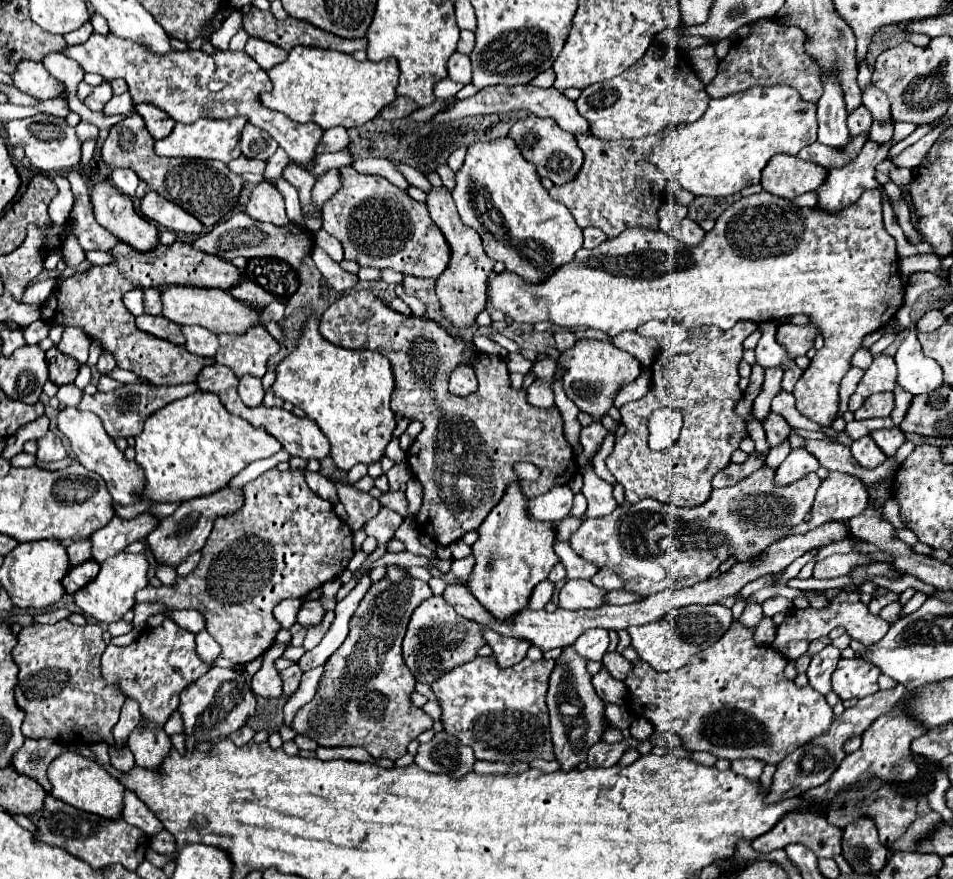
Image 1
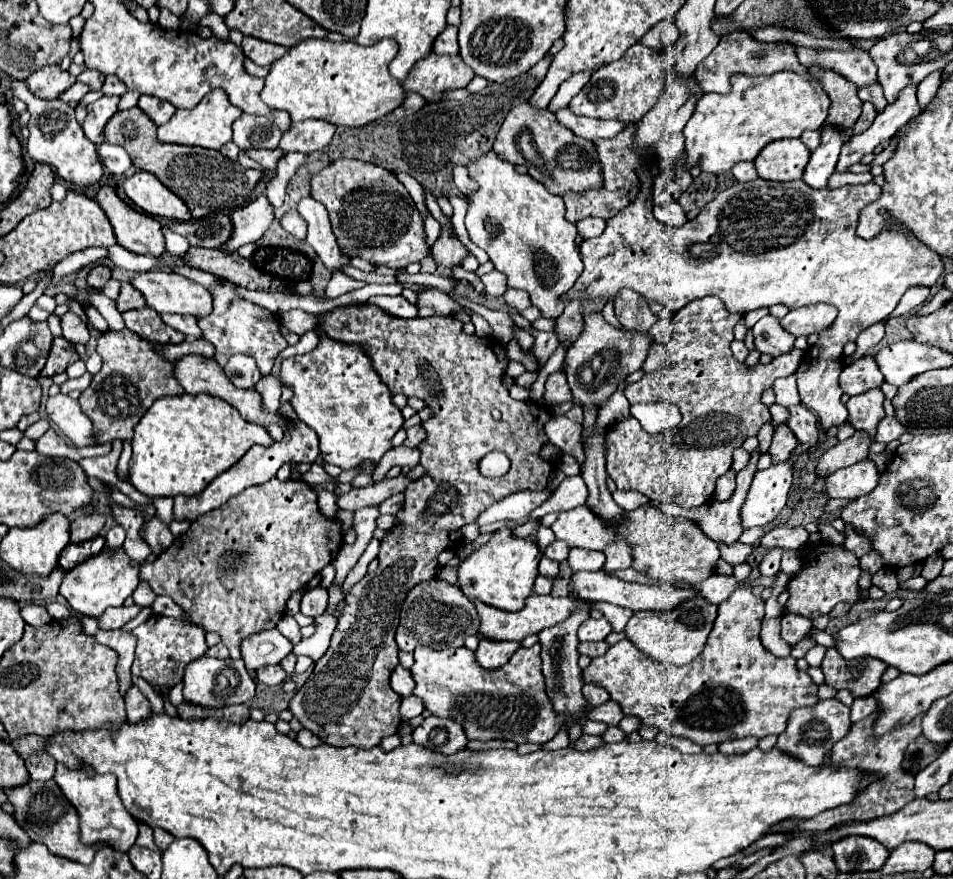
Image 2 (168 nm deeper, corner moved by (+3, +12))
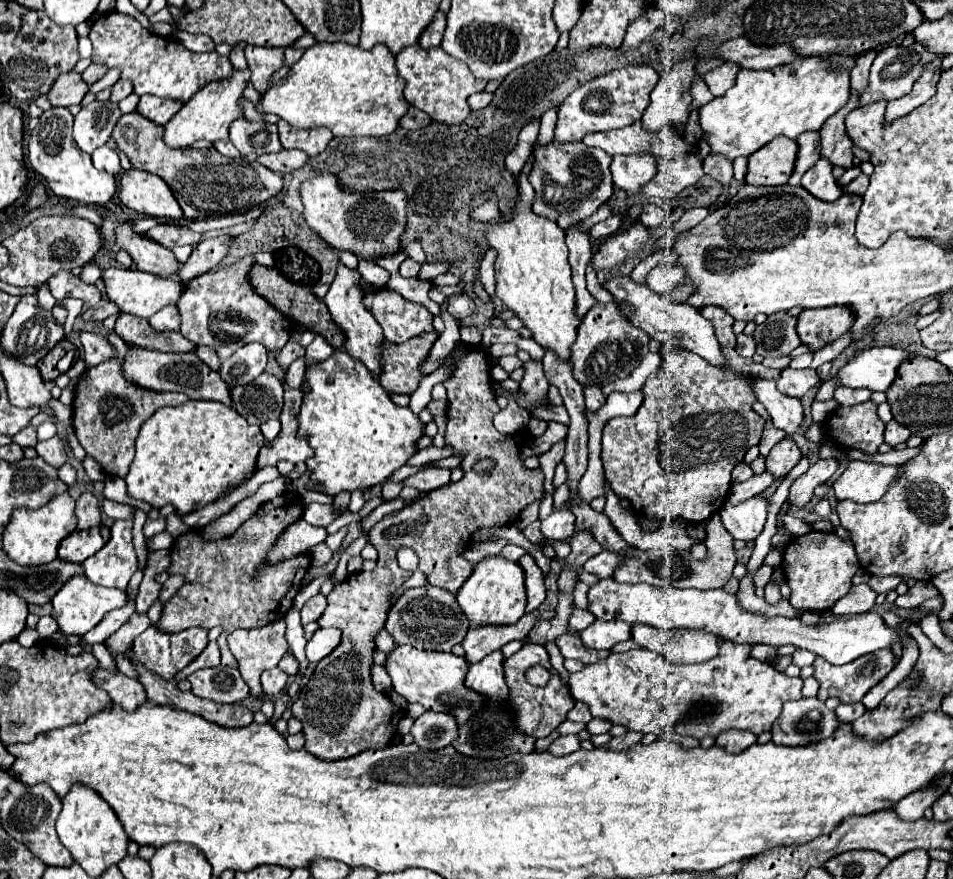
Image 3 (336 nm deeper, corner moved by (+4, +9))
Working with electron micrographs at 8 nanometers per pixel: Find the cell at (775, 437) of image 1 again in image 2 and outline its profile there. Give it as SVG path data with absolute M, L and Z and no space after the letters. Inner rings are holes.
M780 425L776 431L774 431L774 439L772 439L772 445L770 445L770 457L772 457L772 463L782 463L782 461L788 461L794 447L798 445L794 433L790 431L788 425Z

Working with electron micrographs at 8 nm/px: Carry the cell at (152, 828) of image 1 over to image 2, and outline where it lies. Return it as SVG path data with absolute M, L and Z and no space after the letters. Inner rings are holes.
M138 823L139 833L136 839L137 845L144 845L144 847L152 849L154 851L160 851L158 847L156 847L153 840L153 829L144 823Z

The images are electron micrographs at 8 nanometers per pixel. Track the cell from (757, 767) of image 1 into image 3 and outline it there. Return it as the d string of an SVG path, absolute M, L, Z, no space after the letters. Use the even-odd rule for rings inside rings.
M723 732L721 736L717 736L717 746L733 754L747 750L755 742L757 742L757 736L753 732Z

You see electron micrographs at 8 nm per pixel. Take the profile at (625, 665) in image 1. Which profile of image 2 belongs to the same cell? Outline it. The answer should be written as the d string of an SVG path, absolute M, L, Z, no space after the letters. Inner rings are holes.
M600 641L600 643L578 643L578 653L580 653L580 655L588 655L588 657L592 659L592 657L604 655L608 647L610 647L610 645L608 645L606 641Z

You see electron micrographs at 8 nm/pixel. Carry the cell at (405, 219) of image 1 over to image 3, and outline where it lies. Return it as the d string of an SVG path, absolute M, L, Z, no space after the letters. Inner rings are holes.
M329 172L303 182L299 190L307 226L315 230L329 246L365 260L377 260L399 252L401 236L407 228L407 196L403 190L355 192L343 186L339 178Z

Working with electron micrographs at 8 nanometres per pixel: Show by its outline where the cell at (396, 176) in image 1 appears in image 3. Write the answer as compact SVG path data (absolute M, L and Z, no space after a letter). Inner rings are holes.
M413 238L407 246L401 246L400 252L404 252L409 256L409 258L413 258L415 262L419 262L419 264L423 264L425 262L425 254L423 254L423 248L421 248L421 242L419 242L419 238Z

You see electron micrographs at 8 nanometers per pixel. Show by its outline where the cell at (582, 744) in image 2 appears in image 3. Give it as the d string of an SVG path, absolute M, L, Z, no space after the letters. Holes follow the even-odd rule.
M559 736L551 746L549 752L555 756L567 756L581 748L581 740L577 736Z

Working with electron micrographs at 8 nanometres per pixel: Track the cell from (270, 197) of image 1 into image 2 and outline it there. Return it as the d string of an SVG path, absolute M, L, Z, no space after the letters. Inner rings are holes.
M260 195L254 203L234 211L230 219L234 225L234 233L230 235L230 241L222 245L222 251L234 253L238 251L238 247L246 243L254 243L262 237L262 233L268 229L268 225L274 219L274 209L268 203L266 195Z

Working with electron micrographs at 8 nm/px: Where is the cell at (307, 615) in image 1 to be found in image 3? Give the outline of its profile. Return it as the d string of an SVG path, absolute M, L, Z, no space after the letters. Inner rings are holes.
M317 594L317 596L309 598L309 600L305 602L305 606L301 608L301 624L305 626L307 622L319 620L321 614L325 612L325 608L327 608L327 600L325 600L323 594Z

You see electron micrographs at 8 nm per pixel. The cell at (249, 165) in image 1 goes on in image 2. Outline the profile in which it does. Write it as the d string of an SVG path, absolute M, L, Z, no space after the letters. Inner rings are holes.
M248 149L246 153L248 153L250 159L254 159L256 163L260 163L264 169L270 169L270 171L274 171L276 165L278 165L278 161L284 157L280 149L274 149L274 151L266 151L266 149Z

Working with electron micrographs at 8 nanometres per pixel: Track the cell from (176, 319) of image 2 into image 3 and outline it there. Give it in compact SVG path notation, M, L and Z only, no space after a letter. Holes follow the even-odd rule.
M169 306L169 308L161 310L161 312L157 312L155 316L149 318L149 324L155 330L173 330L173 332L179 332L179 328L181 328L181 316L179 316L177 306Z

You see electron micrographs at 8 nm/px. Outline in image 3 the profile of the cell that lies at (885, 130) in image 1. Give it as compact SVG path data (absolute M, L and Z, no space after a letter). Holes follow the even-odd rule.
M869 50L867 54L861 56L861 60L857 60L857 68L853 68L851 72L851 90L855 90L857 94L863 94L869 86L869 68L875 60L875 50Z

